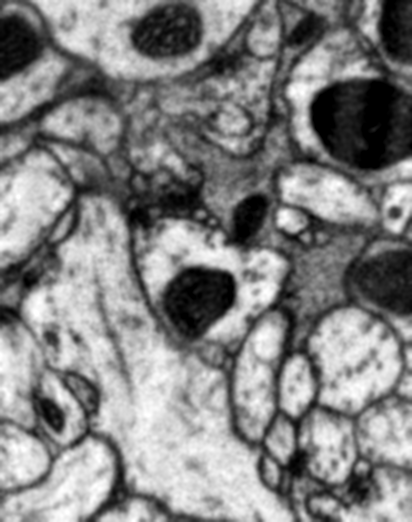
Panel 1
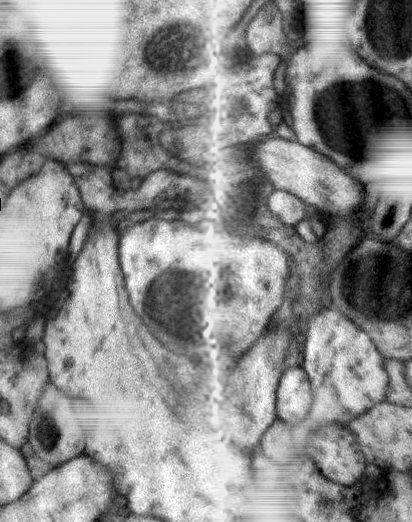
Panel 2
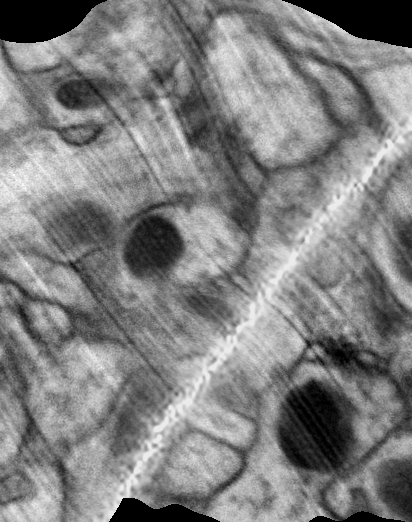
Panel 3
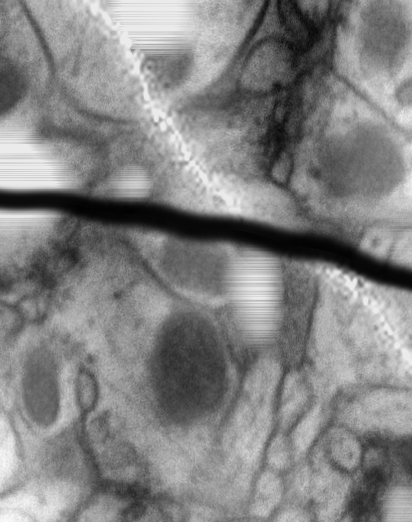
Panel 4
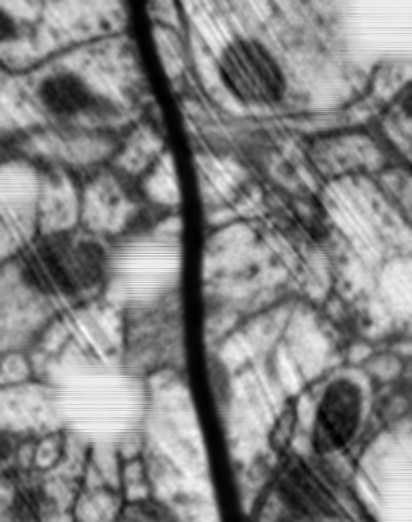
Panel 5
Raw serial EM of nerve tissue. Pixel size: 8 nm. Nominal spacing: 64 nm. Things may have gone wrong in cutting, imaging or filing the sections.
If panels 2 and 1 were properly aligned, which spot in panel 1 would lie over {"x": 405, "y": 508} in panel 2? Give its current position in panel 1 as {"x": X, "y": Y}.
{"x": 388, "y": 510}

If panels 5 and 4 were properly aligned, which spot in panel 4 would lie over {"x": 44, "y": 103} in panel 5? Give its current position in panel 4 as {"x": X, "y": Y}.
{"x": 392, "y": 171}

